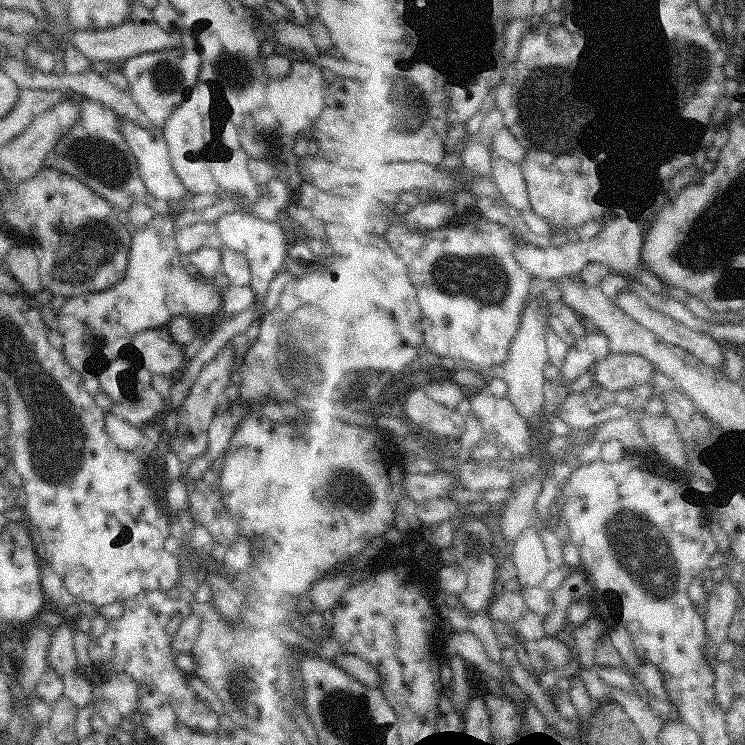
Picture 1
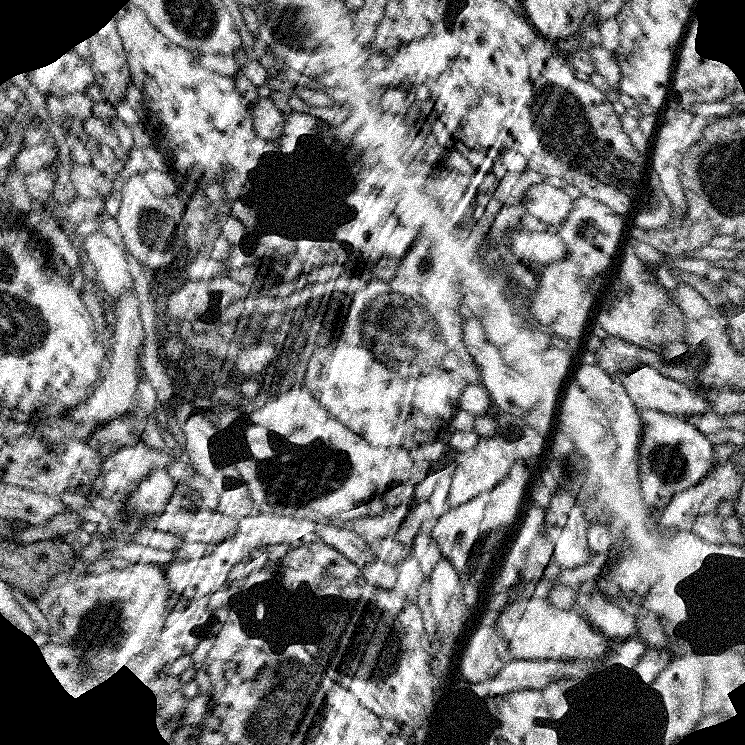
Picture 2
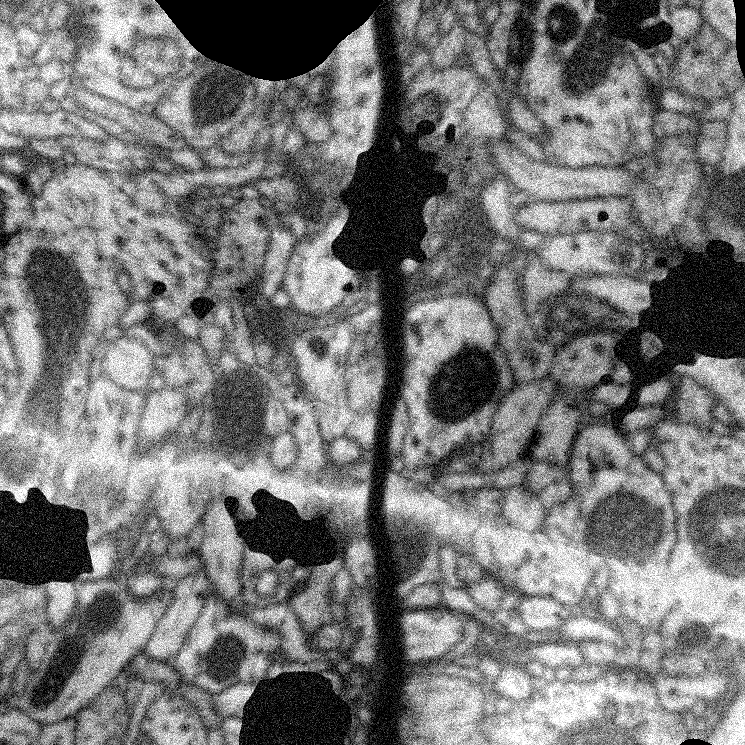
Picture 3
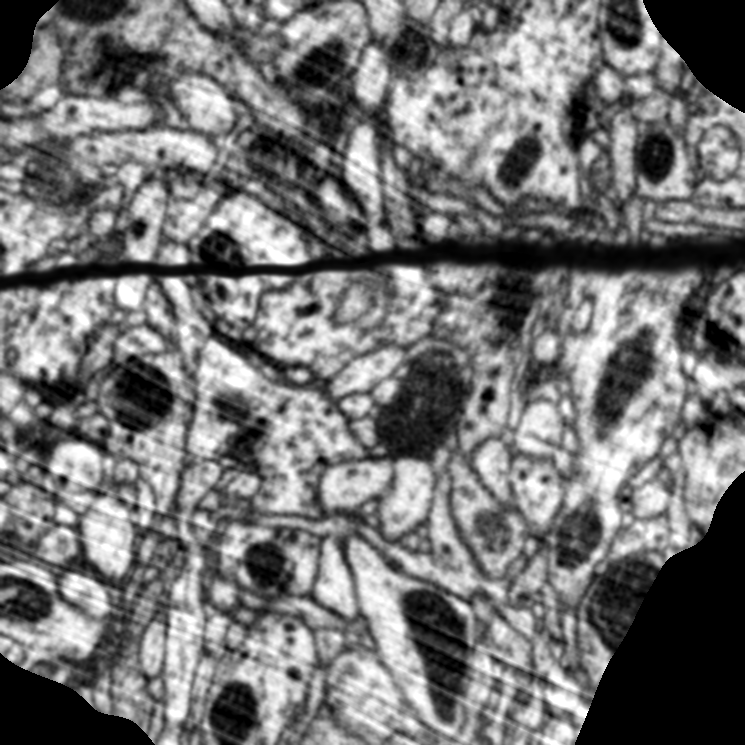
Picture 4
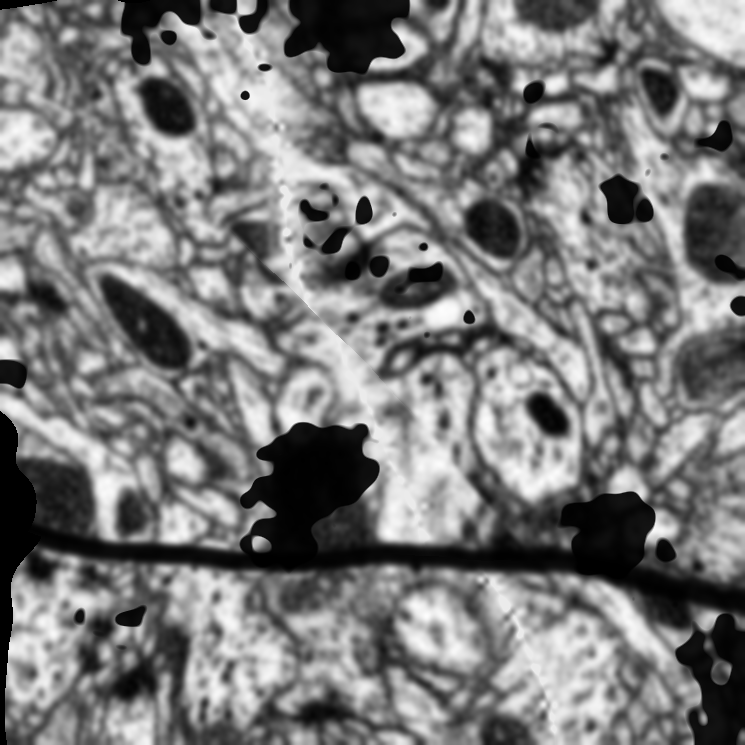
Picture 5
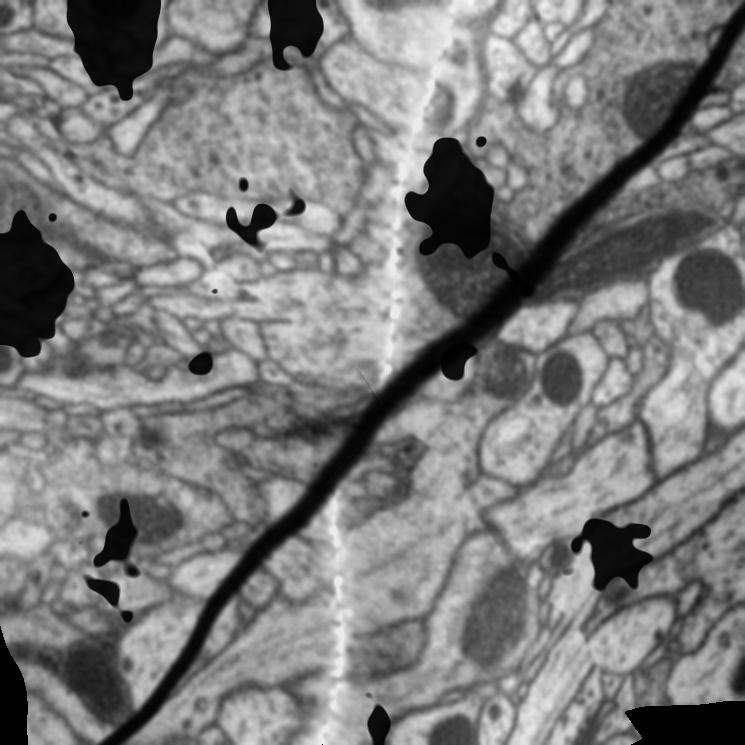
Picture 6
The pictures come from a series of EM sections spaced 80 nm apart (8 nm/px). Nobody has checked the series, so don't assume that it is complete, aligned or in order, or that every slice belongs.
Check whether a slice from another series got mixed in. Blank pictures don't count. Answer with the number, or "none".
6

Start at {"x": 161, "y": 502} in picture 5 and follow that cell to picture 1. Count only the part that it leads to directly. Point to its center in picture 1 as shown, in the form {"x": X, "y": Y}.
{"x": 96, "y": 328}

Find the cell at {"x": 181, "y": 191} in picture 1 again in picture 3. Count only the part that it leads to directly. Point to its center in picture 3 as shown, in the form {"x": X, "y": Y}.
{"x": 191, "y": 592}

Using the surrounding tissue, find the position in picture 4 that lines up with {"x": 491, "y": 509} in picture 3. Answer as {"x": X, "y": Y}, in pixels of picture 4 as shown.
{"x": 149, "y": 315}

